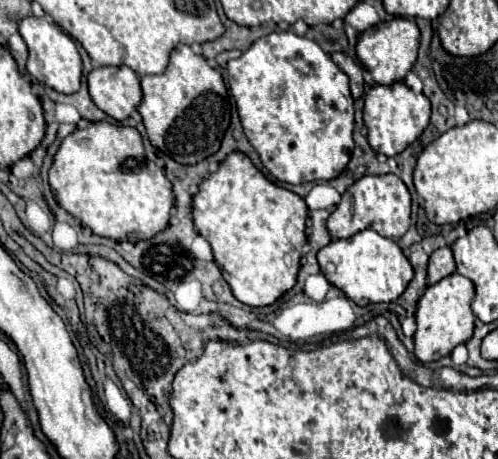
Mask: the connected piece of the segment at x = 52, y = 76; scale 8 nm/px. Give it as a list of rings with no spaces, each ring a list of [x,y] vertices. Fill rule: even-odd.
[[[35,16],[23,18],[19,22],[19,34],[23,36],[23,40],[29,48],[29,60],[27,60],[29,74],[33,74],[43,86],[49,86],[61,94],[79,92],[83,64],[81,64],[81,56],[77,52],[77,46],[69,34],[65,34],[57,24],[43,20],[43,18],[35,18]]]

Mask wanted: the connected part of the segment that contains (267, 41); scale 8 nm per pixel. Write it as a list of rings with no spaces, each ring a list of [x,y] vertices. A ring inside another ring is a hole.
[[[289,30],[273,32],[253,42],[237,60],[229,60],[227,74],[245,136],[273,178],[287,184],[305,184],[333,180],[345,170],[355,144],[349,78],[317,42]],[[283,82],[283,98],[273,100],[271,88]]]

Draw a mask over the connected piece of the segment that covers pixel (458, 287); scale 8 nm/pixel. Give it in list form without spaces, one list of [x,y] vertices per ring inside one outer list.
[[[459,272],[443,278],[441,282],[429,286],[419,300],[415,318],[417,318],[417,332],[415,340],[415,357],[423,364],[437,362],[443,356],[449,356],[457,344],[465,344],[473,336],[475,316],[471,310],[471,300],[475,296],[473,282]]]

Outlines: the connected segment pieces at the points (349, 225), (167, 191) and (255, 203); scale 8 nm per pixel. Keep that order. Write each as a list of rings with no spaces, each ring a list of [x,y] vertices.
[[[395,174],[383,176],[363,176],[361,180],[353,182],[347,192],[341,196],[341,202],[331,212],[327,220],[327,230],[333,240],[337,238],[351,238],[361,230],[375,230],[381,236],[399,240],[411,224],[411,194],[403,180]]]
[[[93,122],[89,128],[75,130],[63,140],[49,170],[49,184],[59,206],[79,218],[83,226],[89,226],[93,234],[139,242],[163,232],[173,208],[171,182],[163,172],[151,174],[143,168],[159,166],[147,164],[143,138],[135,128]]]
[[[241,152],[229,154],[219,164],[219,170],[199,184],[199,194],[193,198],[193,224],[197,232],[211,244],[215,262],[221,268],[233,296],[253,308],[275,304],[285,292],[295,286],[303,246],[307,244],[307,218],[309,208],[305,200],[295,192],[267,180]]]

